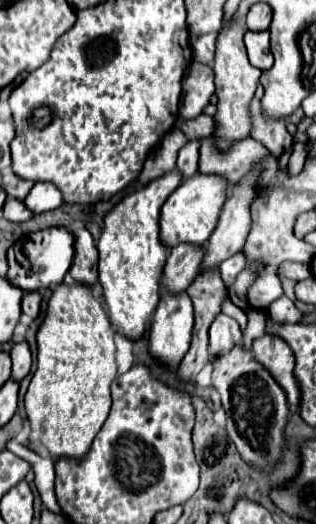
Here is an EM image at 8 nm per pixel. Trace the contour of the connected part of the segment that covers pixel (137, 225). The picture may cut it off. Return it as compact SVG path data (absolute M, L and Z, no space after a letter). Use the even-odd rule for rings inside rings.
M164 174L142 190L124 196L122 202L104 216L102 236L97 242L98 281L104 288L104 300L110 308L112 322L116 324L118 332L132 342L144 336L146 324L150 322L160 300L158 278L162 276L162 262L166 262L166 258L170 256L170 246L164 246L160 240L158 216L160 206L178 188L180 182L180 174Z

